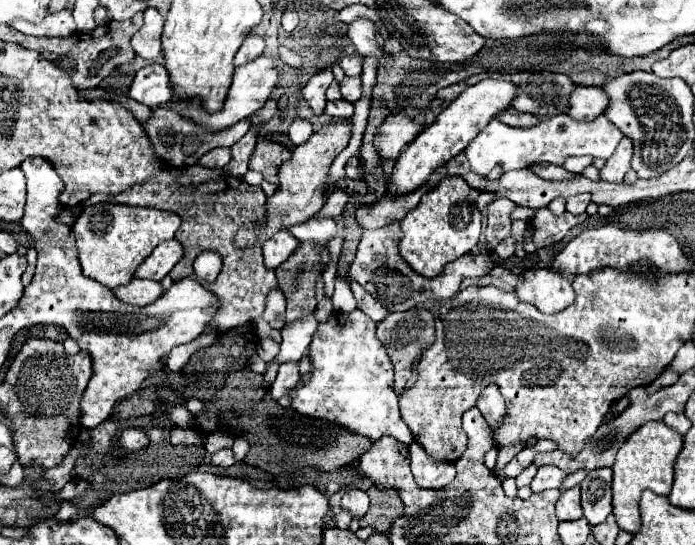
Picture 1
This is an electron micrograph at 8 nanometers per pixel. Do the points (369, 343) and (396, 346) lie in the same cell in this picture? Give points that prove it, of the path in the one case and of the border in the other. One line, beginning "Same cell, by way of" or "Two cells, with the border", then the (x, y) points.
Two cells, with the border (376, 323), (377, 338), (383, 342), (389, 358), (393, 361), (394, 389), (400, 395)

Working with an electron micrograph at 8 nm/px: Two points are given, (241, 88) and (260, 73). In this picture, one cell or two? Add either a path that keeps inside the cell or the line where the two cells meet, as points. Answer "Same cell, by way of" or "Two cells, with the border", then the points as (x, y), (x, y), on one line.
Same cell, by way of (250, 81)

